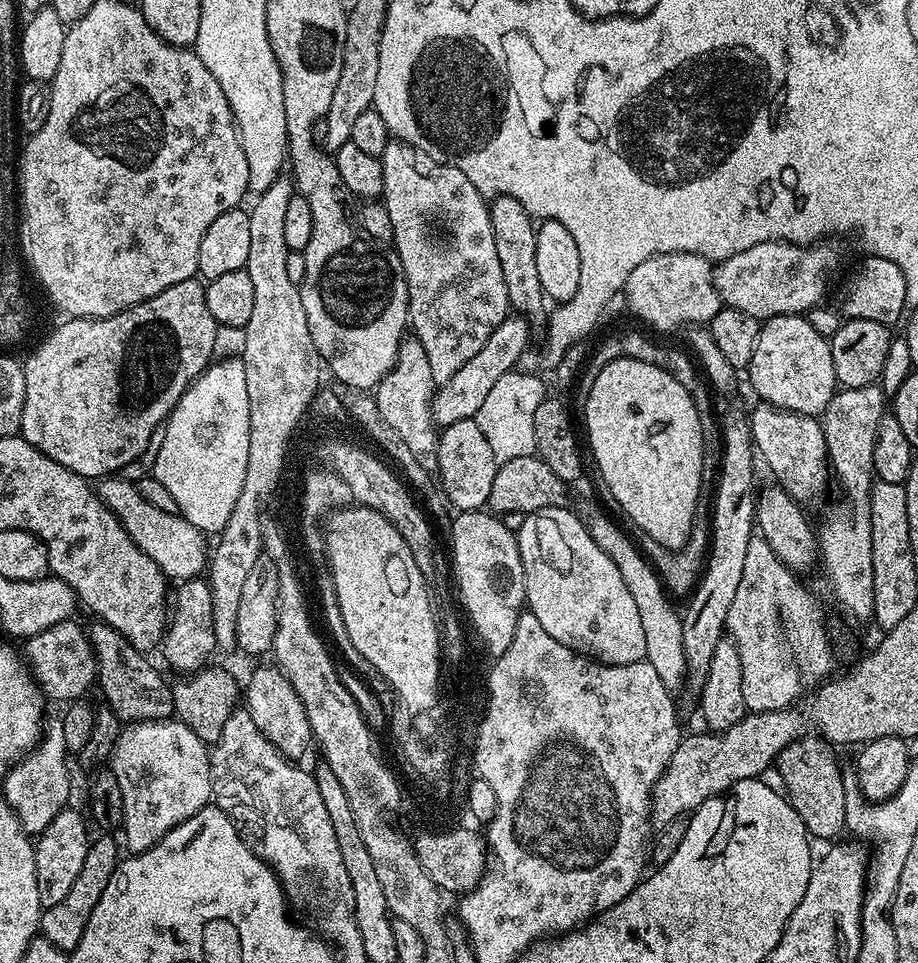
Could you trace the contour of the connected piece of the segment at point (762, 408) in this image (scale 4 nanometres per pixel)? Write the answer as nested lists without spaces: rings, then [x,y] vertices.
[[[757,403],[748,421],[752,431],[752,446],[759,459],[768,463],[771,479],[780,484],[795,500],[812,500],[828,484],[830,465],[824,425],[815,416],[785,412],[772,404]]]

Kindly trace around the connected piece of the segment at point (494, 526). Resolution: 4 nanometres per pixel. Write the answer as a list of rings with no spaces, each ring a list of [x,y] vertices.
[[[477,510],[474,512],[460,512],[459,515],[457,515],[457,520],[453,522],[452,524],[452,568],[454,571],[456,571],[456,588],[458,591],[460,591],[460,600],[459,603],[462,605],[464,603],[464,608],[466,611],[468,611],[468,616],[470,619],[472,619],[472,624],[474,627],[476,627],[476,632],[478,635],[480,635],[480,640],[482,643],[484,643],[484,648],[486,651],[489,652],[490,656],[492,658],[495,658],[497,656],[501,656],[502,654],[506,654],[506,649],[510,647],[510,642],[514,642],[514,630],[518,626],[518,618],[520,617],[520,613],[525,611],[526,608],[526,601],[524,599],[524,595],[526,594],[526,582],[524,581],[524,571],[522,570],[522,554],[518,550],[518,542],[516,541],[516,533],[511,532],[510,530],[506,530],[506,526],[504,525],[503,519],[499,515],[493,514],[491,511],[488,510]]]

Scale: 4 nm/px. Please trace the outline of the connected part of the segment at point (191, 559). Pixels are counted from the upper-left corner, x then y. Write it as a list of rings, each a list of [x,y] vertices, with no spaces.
[[[113,474],[101,479],[98,484],[100,500],[111,512],[116,515],[118,522],[126,530],[126,534],[157,566],[163,570],[164,575],[172,582],[195,580],[205,571],[210,556],[204,552],[205,533],[198,530],[198,526],[190,526],[186,518],[174,512],[158,510],[151,502],[146,502],[142,494],[136,489],[135,483],[130,479],[123,480],[123,475]]]

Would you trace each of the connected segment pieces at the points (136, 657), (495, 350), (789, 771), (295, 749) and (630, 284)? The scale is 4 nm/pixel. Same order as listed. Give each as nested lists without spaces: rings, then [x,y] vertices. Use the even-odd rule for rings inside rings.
[[[103,622],[87,625],[88,641],[96,652],[96,678],[98,688],[104,691],[103,703],[111,708],[125,725],[143,720],[166,720],[173,715],[172,689],[169,681],[160,677],[160,672],[148,661],[145,653],[139,652],[114,626]]]
[[[509,314],[500,323],[498,330],[494,330],[490,338],[486,338],[486,346],[482,346],[482,350],[478,350],[478,354],[474,354],[474,358],[470,358],[470,362],[466,362],[466,366],[462,366],[462,370],[458,370],[454,378],[450,378],[450,382],[435,389],[432,415],[441,429],[450,427],[454,422],[476,417],[478,410],[482,410],[482,401],[490,395],[490,390],[497,384],[498,378],[502,378],[502,374],[513,371],[519,365],[516,363],[523,358],[524,351],[528,348],[528,328],[530,329],[529,321],[523,316]]]
[[[801,738],[786,746],[778,761],[783,791],[798,818],[802,818],[809,837],[816,839],[817,836],[827,842],[835,841],[839,837],[836,835],[845,831],[846,818],[845,773],[840,772],[840,764],[832,751],[833,745],[823,738]]]
[[[271,667],[253,670],[248,684],[246,680],[242,700],[254,726],[258,726],[258,730],[262,730],[262,734],[285,758],[296,762],[301,759],[299,756],[307,750],[308,744],[310,748],[313,743],[306,706],[302,702],[302,698],[298,698],[294,686],[284,677],[284,673],[280,671],[279,667]]]
[[[663,252],[646,258],[642,266],[634,266],[634,270],[630,270],[630,278],[622,292],[628,295],[629,310],[660,332],[707,325],[722,307],[713,261],[689,252]]]

